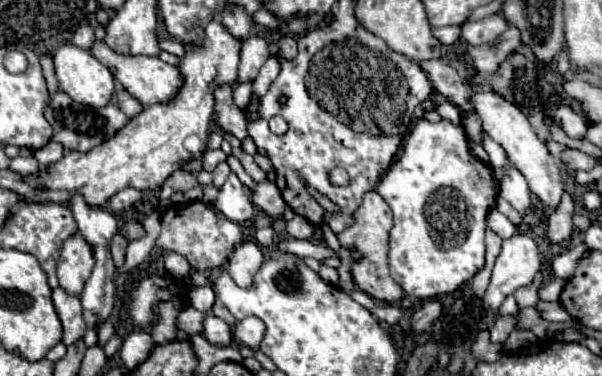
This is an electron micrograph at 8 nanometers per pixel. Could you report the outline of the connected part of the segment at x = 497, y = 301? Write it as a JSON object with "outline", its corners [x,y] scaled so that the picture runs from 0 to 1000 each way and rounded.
{"outline":[[[852,625],[836,641],[832,678],[822,694],[806,806],[826,832],[842,785],[885,747],[899,710],[892,646],[879,625]]]}

